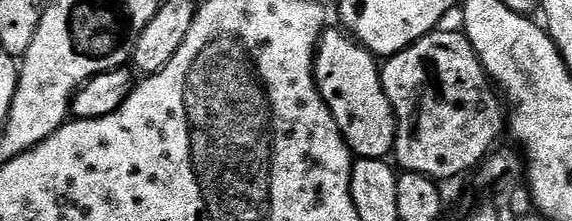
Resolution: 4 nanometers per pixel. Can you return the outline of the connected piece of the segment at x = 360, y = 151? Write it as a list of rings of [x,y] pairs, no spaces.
[[[326,29],[313,56],[313,75],[323,101],[331,109],[345,144],[359,159],[388,160],[397,146],[397,117],[381,84],[375,56],[344,29]]]

